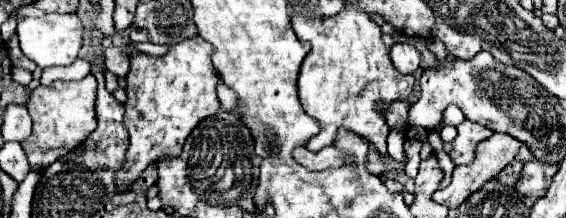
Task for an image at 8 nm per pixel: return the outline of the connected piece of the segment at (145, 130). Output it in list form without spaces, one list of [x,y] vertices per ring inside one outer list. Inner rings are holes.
[[[192,36],[180,40],[180,44],[170,44],[164,56],[150,56],[136,50],[130,56],[130,72],[126,82],[128,100],[124,104],[124,124],[130,134],[130,144],[126,162],[116,174],[116,184],[120,190],[138,180],[148,164],[164,156],[180,156],[184,140],[198,126],[198,122],[220,110],[216,92],[220,78],[212,64],[212,44],[204,42],[202,36]]]

